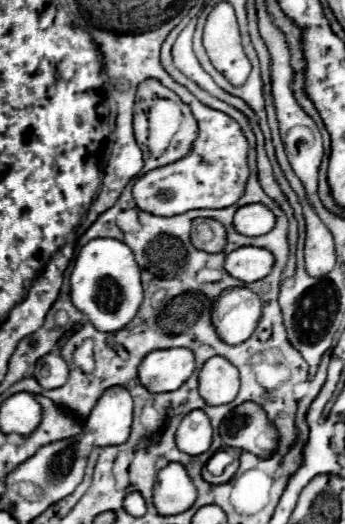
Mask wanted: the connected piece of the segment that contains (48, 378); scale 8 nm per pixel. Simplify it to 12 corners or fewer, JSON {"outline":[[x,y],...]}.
{"outline":[[60,353],[38,359],[34,377],[44,389],[68,381]]}

